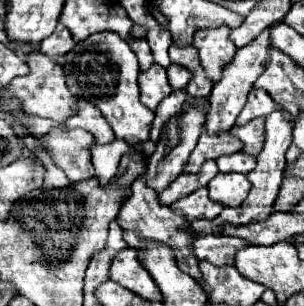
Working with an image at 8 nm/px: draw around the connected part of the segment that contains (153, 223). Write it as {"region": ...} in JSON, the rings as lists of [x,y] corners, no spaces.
{"region":[[[141,173],[141,177],[137,177],[131,185],[129,185],[129,197],[125,197],[125,201],[121,203],[119,215],[117,215],[117,223],[125,229],[125,241],[129,247],[139,247],[141,249],[141,241],[143,239],[155,239],[155,241],[165,241],[167,245],[173,245],[173,251],[177,253],[177,261],[181,265],[181,269],[185,269],[185,273],[189,273],[191,277],[199,279],[201,273],[197,269],[197,259],[193,257],[193,253],[189,253],[189,241],[193,241],[191,235],[187,235],[185,231],[181,231],[181,227],[187,227],[189,223],[185,221],[185,217],[181,217],[181,213],[173,213],[169,207],[161,205],[157,201],[157,191],[147,187],[147,175]]]}

